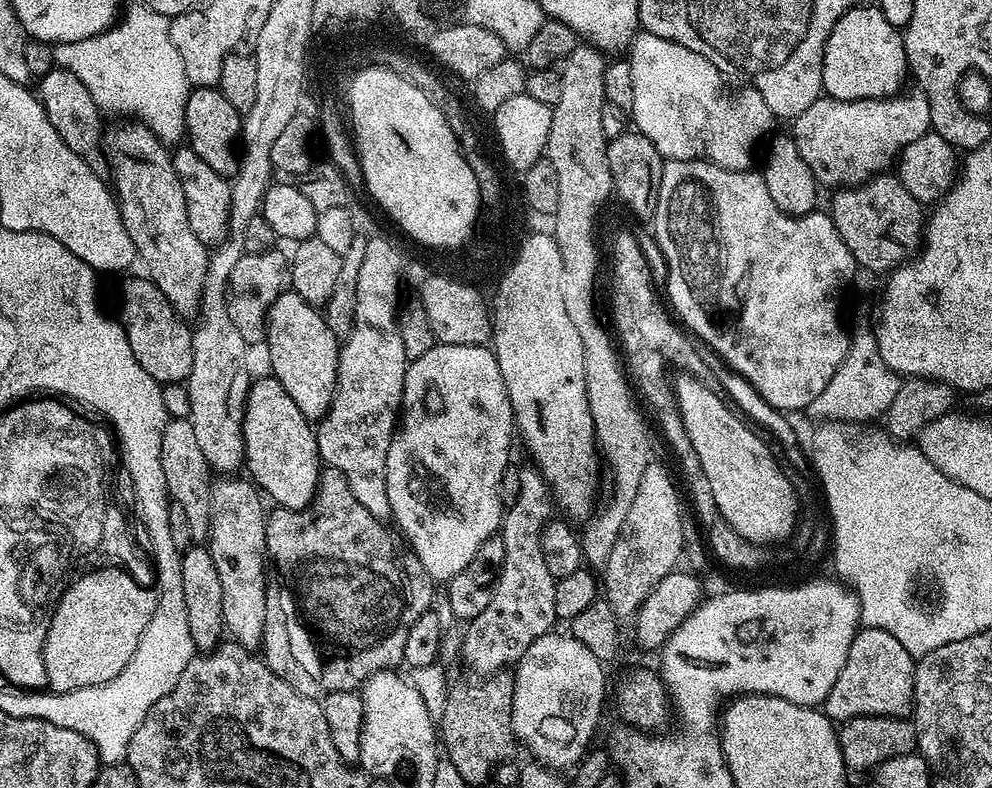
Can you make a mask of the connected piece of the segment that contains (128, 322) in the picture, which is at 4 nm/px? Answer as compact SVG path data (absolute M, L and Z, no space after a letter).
M129 275L120 288L120 316L118 323L124 327L126 342L130 342L130 350L134 350L134 358L138 358L138 366L150 374L160 385L183 384L187 381L190 370L194 366L194 346L192 345L192 328L185 317L178 315L174 306L166 302L166 294L154 286L147 275Z

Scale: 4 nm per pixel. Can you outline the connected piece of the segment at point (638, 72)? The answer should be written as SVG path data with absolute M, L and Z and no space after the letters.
M641 31L632 41L626 52L630 66L630 79L634 82L634 102L630 109L630 120L635 131L641 132L659 150L661 157L669 160L709 160L711 164L722 166L726 170L747 172L753 167L752 151L756 143L769 135L768 127L774 123L770 106L766 106L766 98L753 88L748 92L748 120L740 124L740 112L732 112L732 104L724 104L720 100L720 82L716 74L721 69L708 68L712 60L703 51L695 52L695 47L681 44L679 40L667 40L658 34Z

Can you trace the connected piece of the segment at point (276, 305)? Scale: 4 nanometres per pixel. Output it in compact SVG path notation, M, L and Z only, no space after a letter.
M291 290L281 292L270 306L268 311L268 326L266 329L266 345L268 344L268 364L271 375L275 376L278 382L282 382L282 387L286 389L286 394L302 410L302 414L307 420L318 422L328 415L332 399L336 393L336 366L340 357L341 341L326 326L323 315L317 309L309 306L305 300L298 298L298 294Z

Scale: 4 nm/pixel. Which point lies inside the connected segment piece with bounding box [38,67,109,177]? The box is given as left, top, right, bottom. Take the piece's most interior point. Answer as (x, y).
(72, 112)

